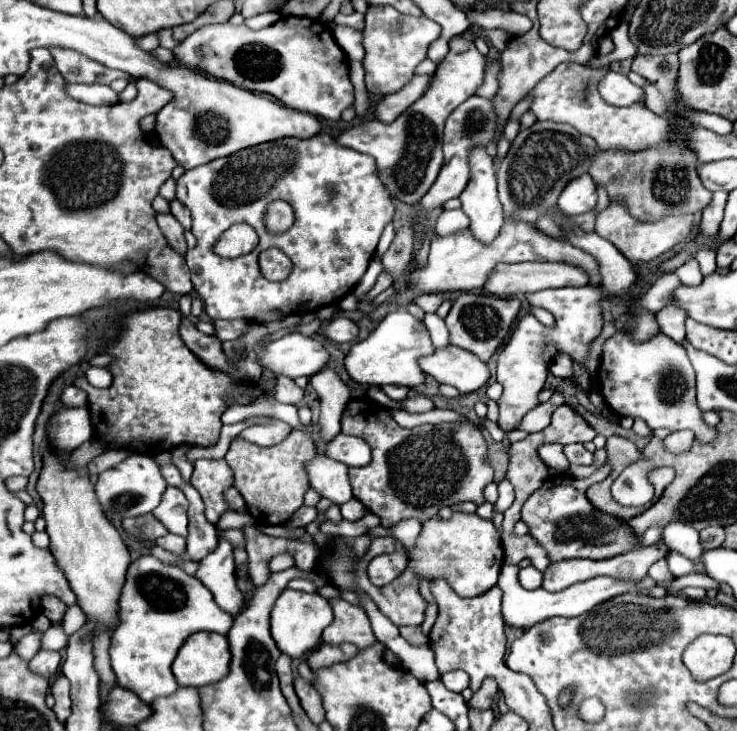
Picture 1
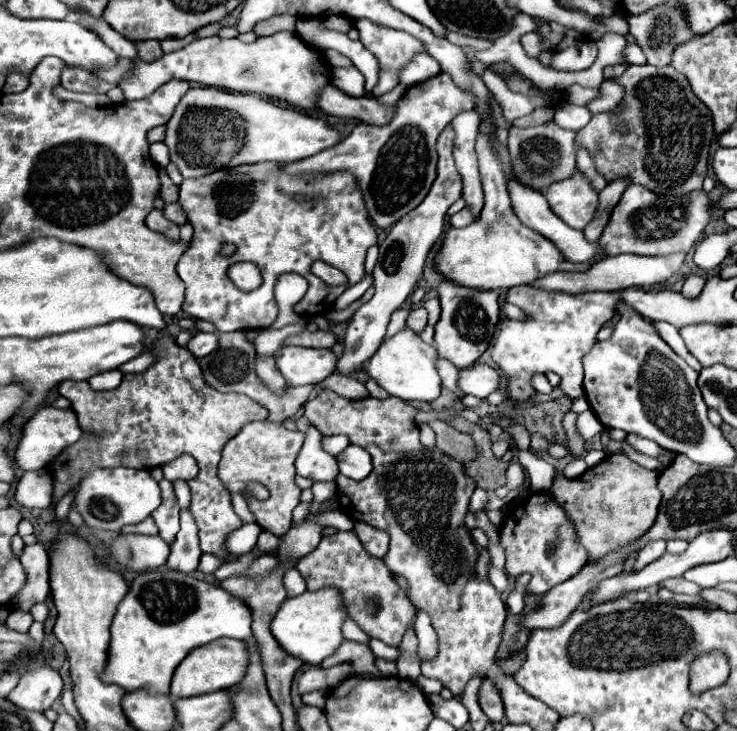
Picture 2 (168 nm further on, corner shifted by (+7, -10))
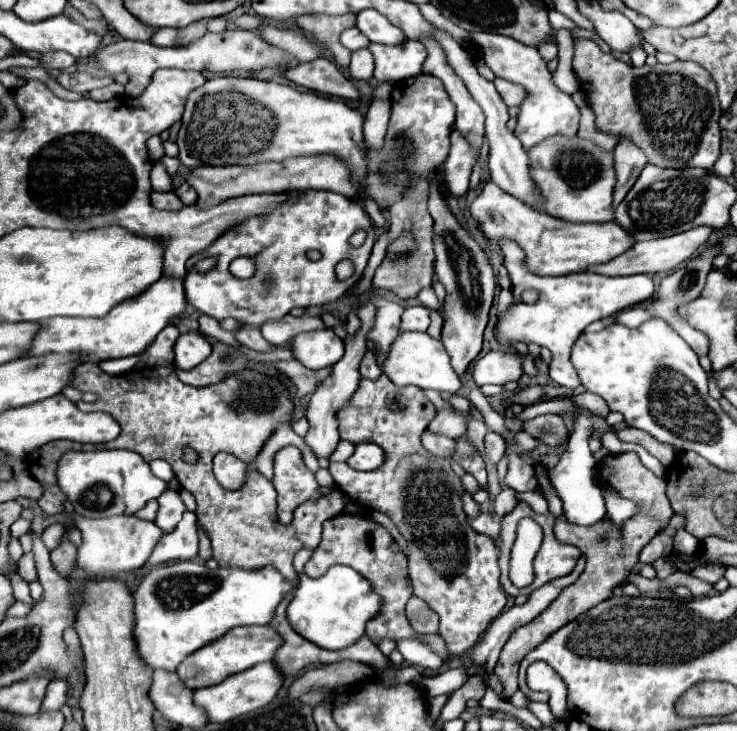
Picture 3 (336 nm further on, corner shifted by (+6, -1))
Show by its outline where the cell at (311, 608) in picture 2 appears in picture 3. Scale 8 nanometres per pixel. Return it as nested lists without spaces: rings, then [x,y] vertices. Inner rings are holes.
[[[331,566],[327,574],[317,580],[307,576],[299,580],[301,584],[287,606],[289,624],[305,640],[325,650],[341,650],[357,642],[365,634],[365,622],[379,612],[379,596],[371,590],[369,582],[349,566]]]

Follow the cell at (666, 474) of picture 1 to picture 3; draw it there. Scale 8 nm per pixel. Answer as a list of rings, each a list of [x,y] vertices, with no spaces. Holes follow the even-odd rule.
[[[625,452],[625,454],[617,454],[617,456],[609,454],[601,462],[597,462],[597,482],[601,486],[607,486],[613,492],[621,494],[623,498],[635,502],[639,508],[639,514],[635,514],[633,518],[629,518],[621,526],[617,526],[609,518],[603,518],[601,522],[597,522],[597,526],[573,526],[571,522],[565,522],[565,514],[555,520],[555,536],[561,542],[575,544],[585,554],[587,564],[585,564],[585,570],[577,578],[575,584],[565,588],[557,596],[557,600],[553,600],[549,604],[549,608],[543,614],[539,614],[533,622],[521,626],[505,642],[501,656],[497,660],[497,666],[495,666],[495,676],[503,684],[503,700],[509,700],[517,692],[519,660],[523,660],[527,652],[537,648],[555,630],[569,624],[579,614],[597,606],[605,598],[611,598],[613,588],[617,588],[619,582],[623,582],[631,574],[633,566],[639,562],[639,552],[643,550],[643,546],[647,546],[649,540],[657,532],[661,532],[669,524],[669,518],[673,516],[673,510],[671,510],[669,500],[665,496],[665,480],[655,476],[651,470],[647,470],[635,452]]]

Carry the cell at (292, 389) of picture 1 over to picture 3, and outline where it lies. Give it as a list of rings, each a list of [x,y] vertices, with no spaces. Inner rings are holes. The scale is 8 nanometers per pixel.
[[[243,326],[243,328],[239,328],[239,330],[235,332],[235,338],[237,338],[243,346],[247,346],[247,348],[251,348],[251,350],[255,350],[255,352],[271,352],[271,350],[275,348],[273,344],[265,342],[265,338],[261,336],[261,330],[259,330],[257,326]]]

